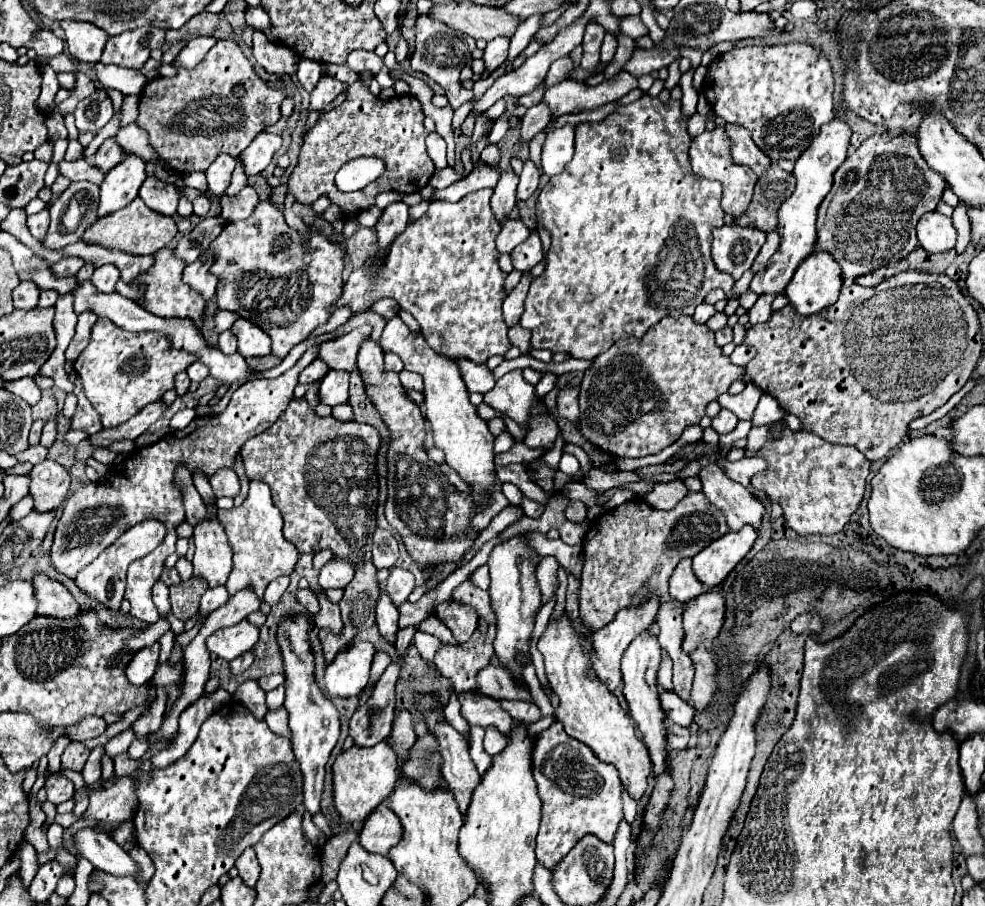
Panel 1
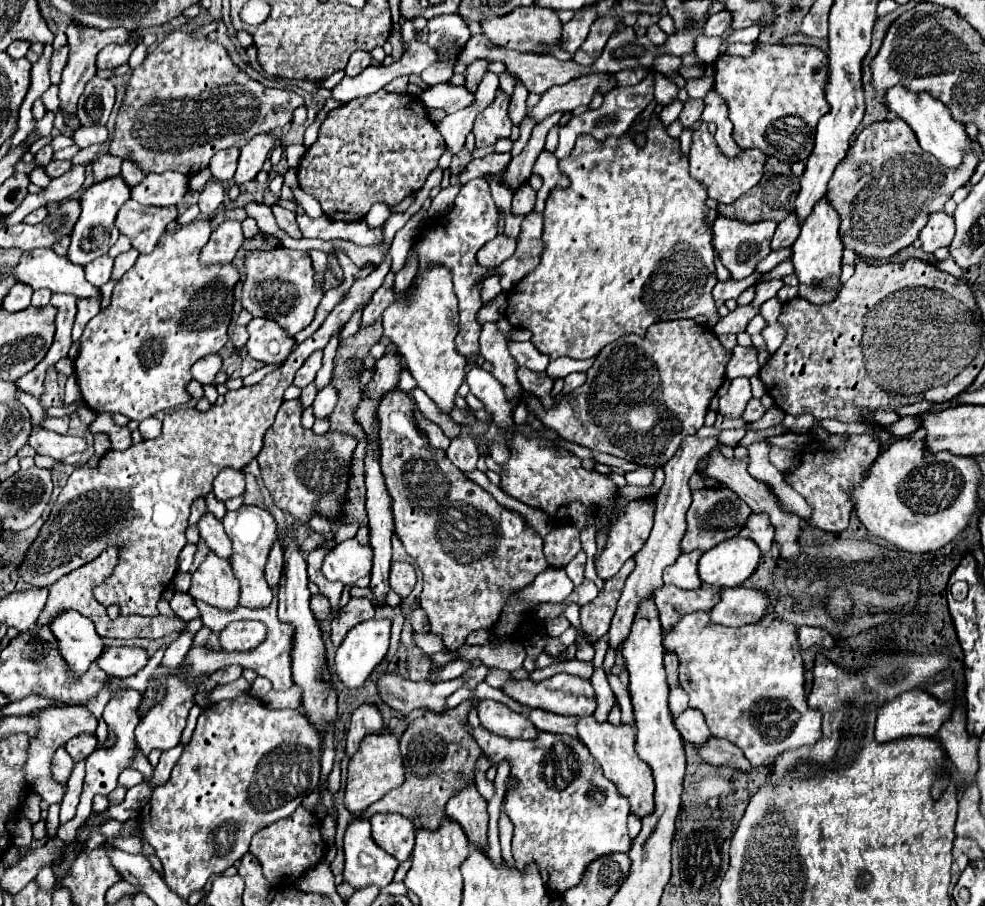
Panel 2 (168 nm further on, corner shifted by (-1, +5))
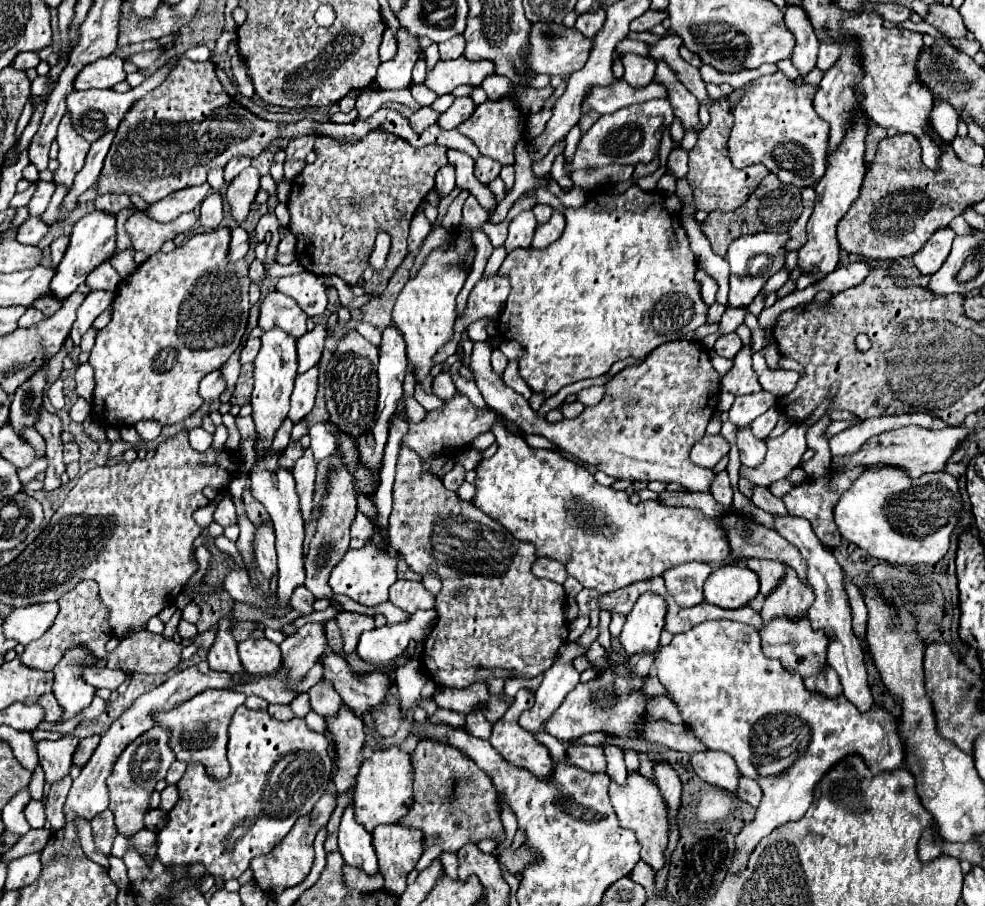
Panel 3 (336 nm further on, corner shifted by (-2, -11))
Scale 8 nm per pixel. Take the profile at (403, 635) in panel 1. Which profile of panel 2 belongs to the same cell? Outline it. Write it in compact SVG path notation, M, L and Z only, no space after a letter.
M359 706L353 712L351 728L349 728L349 734L347 734L347 756L353 758L353 754L357 752L363 736L373 734L381 726L383 726L383 720L381 720L381 714L379 714L377 706Z

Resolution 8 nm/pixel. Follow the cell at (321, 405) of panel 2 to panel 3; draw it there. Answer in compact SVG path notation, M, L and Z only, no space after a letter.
M314 424L310 428L310 438L312 438L310 448L314 450L316 462L320 462L322 458L330 456L336 450L336 438L322 424Z

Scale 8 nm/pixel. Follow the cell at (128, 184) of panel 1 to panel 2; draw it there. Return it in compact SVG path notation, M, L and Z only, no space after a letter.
M121 176L117 178L109 178L103 180L99 184L93 184L91 188L87 188L83 192L83 196L79 198L81 204L81 216L75 222L75 228L71 232L71 244L67 250L67 260L71 260L73 264L85 266L91 260L107 254L107 250L117 242L119 238L119 230L115 226L115 216L119 212L119 208L131 198L129 194L129 186L123 182Z

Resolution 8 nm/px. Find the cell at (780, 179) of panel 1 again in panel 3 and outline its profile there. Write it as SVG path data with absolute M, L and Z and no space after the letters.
M768 174L756 192L748 198L744 206L740 206L734 212L710 212L708 218L702 222L702 232L712 244L712 250L718 256L726 256L726 248L732 240L736 240L742 234L758 234L758 232L788 232L790 226L800 218L804 206L802 206L802 196L800 188L782 184L776 174Z

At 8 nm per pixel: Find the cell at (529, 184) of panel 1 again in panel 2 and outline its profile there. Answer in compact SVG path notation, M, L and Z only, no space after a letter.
M523 184L519 190L513 192L513 204L511 204L511 212L515 216L525 216L533 210L535 206L535 190L529 184Z

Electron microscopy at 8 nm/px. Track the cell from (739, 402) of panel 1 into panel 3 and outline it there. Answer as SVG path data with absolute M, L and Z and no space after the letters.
M770 408L768 412L764 412L762 416L758 416L752 424L750 424L750 428L752 428L752 434L756 436L756 438L766 438L772 430L774 430L774 426L776 426L776 422L778 422L778 416L780 416L780 412L776 410L776 408Z

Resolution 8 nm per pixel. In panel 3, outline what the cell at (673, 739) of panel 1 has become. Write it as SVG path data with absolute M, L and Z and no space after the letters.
M740 776L740 778L738 778L736 796L738 796L740 800L752 804L752 806L758 806L758 804L760 804L760 798L762 798L762 792L760 792L760 786L758 786L754 780L750 780L750 778L746 778L746 776Z

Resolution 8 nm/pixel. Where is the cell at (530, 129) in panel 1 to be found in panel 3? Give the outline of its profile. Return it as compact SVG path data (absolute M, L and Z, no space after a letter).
M616 80L610 86L592 88L590 94L582 100L580 112L586 114L590 110L596 110L598 114L612 114L624 106L640 104L652 98L666 98L664 86L656 80L644 88L632 88L626 80Z

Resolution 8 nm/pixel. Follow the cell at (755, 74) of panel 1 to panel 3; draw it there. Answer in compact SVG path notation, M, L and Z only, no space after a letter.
M776 72L772 76L762 76L758 80L752 80L744 84L740 90L742 90L742 96L732 108L734 126L728 138L728 152L730 152L732 166L746 168L752 164L764 164L784 184L794 184L798 188L814 186L826 172L826 148L828 148L828 130L830 130L828 124L814 110L812 100L814 100L816 88L812 88L812 84L798 86L788 78L778 80L778 72Z

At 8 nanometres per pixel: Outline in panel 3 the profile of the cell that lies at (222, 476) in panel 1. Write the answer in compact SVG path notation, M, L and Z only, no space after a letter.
M226 492L222 500L218 502L216 512L214 512L214 522L218 522L220 526L230 526L236 522L236 506L230 492Z

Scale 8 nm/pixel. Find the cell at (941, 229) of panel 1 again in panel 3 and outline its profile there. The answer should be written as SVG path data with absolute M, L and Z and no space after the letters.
M940 228L932 234L932 238L924 244L924 248L920 252L916 252L912 256L914 266L922 272L922 274L934 274L942 262L946 260L952 240L954 240L954 232L950 228Z

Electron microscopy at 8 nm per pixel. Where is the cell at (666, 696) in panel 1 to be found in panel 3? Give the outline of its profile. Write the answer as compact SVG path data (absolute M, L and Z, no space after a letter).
M704 750L704 752L690 754L690 764L704 782L724 788L728 792L736 790L740 772L738 772L732 756L718 752L718 750Z

